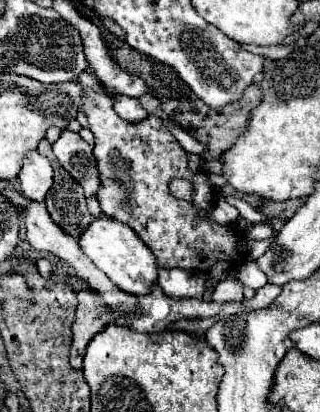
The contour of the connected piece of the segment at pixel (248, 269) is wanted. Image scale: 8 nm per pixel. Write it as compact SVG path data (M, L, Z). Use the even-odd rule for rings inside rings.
M255 262L243 264L241 270L239 270L239 274L237 274L237 278L239 278L241 284L245 284L245 286L249 286L253 290L259 290L261 284L267 284L267 276L257 268Z

